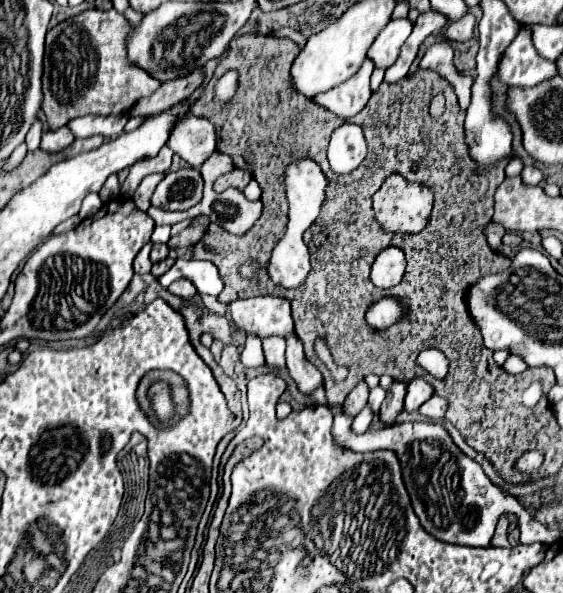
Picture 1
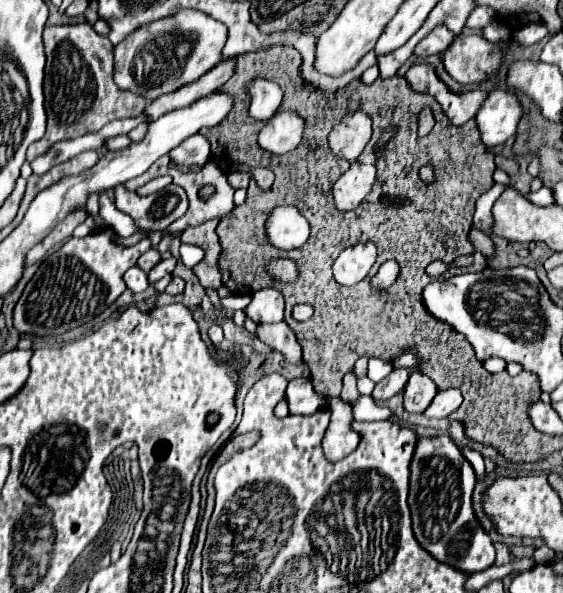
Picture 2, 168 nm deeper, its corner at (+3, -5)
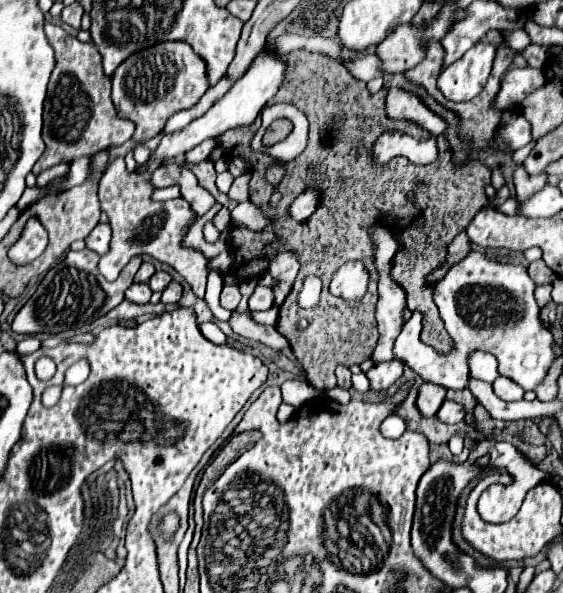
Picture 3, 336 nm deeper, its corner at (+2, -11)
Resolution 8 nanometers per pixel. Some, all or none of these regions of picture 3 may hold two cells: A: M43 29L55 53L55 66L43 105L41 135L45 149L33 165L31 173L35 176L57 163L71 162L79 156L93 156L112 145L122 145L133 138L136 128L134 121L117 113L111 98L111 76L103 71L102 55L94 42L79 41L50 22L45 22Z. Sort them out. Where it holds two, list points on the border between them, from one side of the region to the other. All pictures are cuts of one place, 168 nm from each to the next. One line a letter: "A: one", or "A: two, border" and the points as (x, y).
A: one

